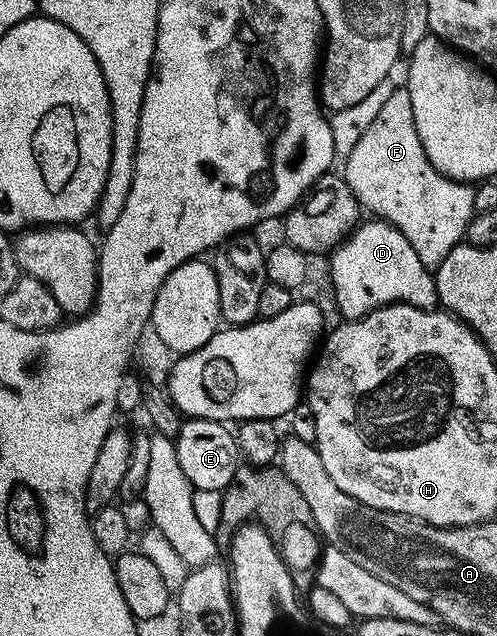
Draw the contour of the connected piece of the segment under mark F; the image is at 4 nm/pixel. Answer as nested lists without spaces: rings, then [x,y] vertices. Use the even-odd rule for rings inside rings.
[[[396,88],[378,111],[374,122],[362,133],[354,150],[348,154],[342,177],[350,184],[357,202],[365,211],[373,210],[377,219],[390,222],[397,226],[410,240],[414,252],[418,252],[418,260],[429,268],[435,268],[446,260],[446,256],[455,246],[459,246],[468,233],[468,223],[474,217],[476,194],[466,182],[455,182],[452,178],[438,173],[430,164],[426,152],[422,148],[422,140],[418,140],[418,132],[414,128],[414,112],[410,108],[410,96],[407,89]]]

